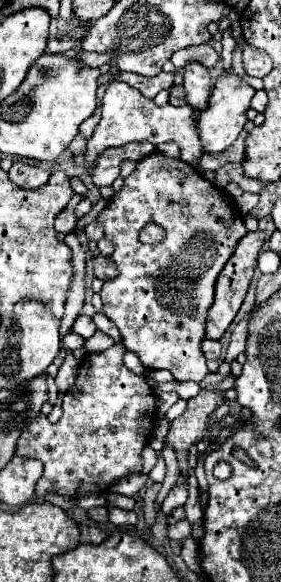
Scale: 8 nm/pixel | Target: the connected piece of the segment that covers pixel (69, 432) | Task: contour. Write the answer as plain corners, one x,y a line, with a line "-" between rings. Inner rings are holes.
116,343
102,353
86,355
86,361
82,363
75,384
64,395
64,413
60,421
50,425
46,415
40,413
38,419
34,419
34,423
30,423
30,427
26,427
26,431
20,435
16,455
36,457
44,463
44,473
36,485
38,497
42,497
46,491
56,491
66,497
104,493
116,479
142,471
140,453
148,443
150,431
154,429
154,417
157,415
156,397
152,389
146,385
144,377
134,375
130,369
124,367
122,363
124,353
126,353
124,345

